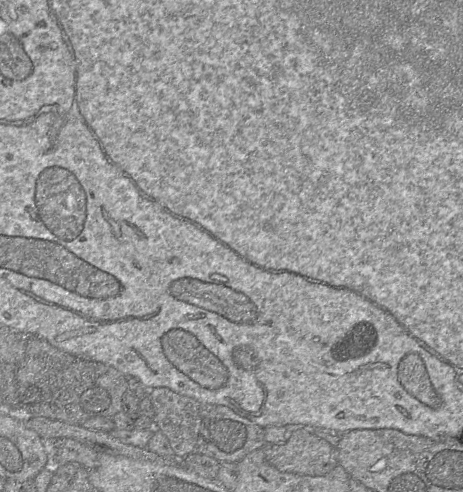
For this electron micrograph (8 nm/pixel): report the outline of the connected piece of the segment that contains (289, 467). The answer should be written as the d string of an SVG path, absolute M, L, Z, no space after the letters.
M304 428L295 430L285 443L266 443L263 448L267 462L281 472L322 476L329 473L338 465L335 447L328 441L316 436L314 433L311 433Z

